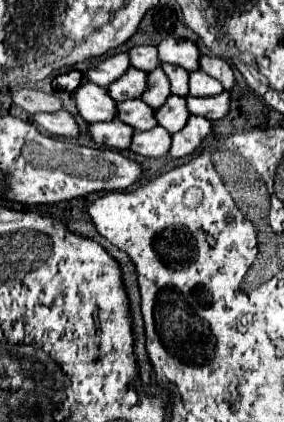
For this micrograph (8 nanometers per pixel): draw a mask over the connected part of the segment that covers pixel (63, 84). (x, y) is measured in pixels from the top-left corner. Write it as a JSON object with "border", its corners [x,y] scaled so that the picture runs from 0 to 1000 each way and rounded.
{"border":[[[250,168],[250,173],[229,173],[229,178],[208,178],[201,182],[201,201],[208,201],[208,211],[222,211],[222,216],[264,216],[271,206],[278,206],[278,197],[285,197],[285,173],[278,168]]]}

